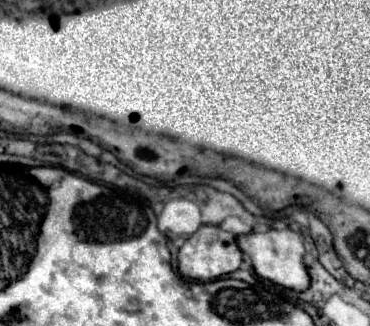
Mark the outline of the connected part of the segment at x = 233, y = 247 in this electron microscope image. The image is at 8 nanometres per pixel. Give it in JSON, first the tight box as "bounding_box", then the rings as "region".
{"bounding_box":[179,225,243,281],"region":[[[201,225],[179,249],[179,273],[195,281],[211,281],[223,275],[229,275],[239,269],[243,253],[237,245],[237,237],[217,225]]]}

